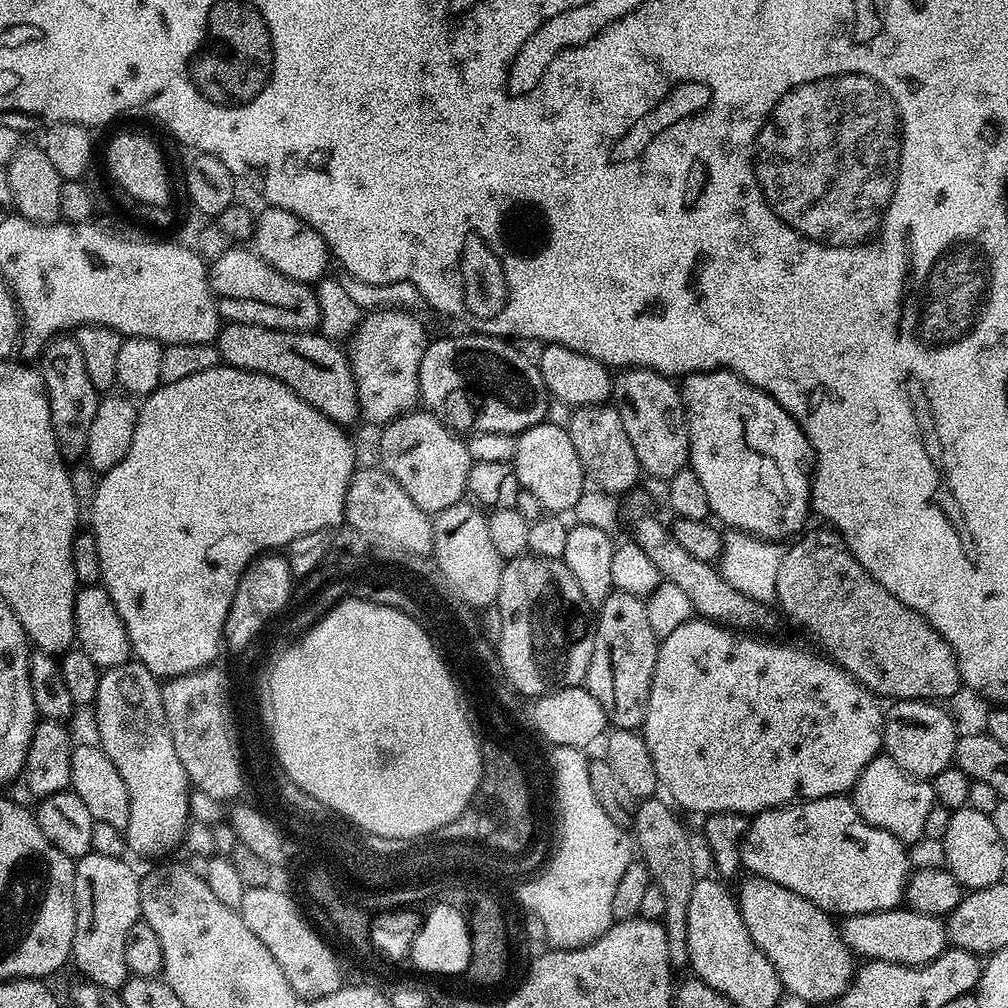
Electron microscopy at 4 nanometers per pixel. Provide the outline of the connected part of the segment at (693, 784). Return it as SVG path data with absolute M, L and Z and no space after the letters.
M693 618L682 626L678 626L678 630L674 630L674 634L660 640L642 735L650 750L650 758L654 758L654 770L660 779L659 787L663 791L665 788L668 791L667 799L685 813L687 813L686 811L700 812L699 814L740 812L743 816L751 817L757 812L765 812L771 808L783 808L785 804L801 800L842 796L851 793L862 770L866 770L866 766L875 756L881 755L884 742L885 709L882 707L881 701L859 680L854 679L835 660L819 651L811 652L810 649L799 648L796 644L767 644L766 641L755 640L752 636L755 635L733 630L723 624L714 624L703 618Z

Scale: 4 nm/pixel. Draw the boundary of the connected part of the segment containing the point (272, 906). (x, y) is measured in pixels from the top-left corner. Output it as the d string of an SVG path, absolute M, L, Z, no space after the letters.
M275 886L266 888L245 888L244 897L239 906L240 917L250 926L250 931L270 954L274 954L274 962L282 966L282 974L286 974L286 982L294 990L294 994L305 1002L324 998L326 994L334 994L338 990L336 965L332 963L331 948L326 942L316 940L315 936L303 928L304 923L297 916L297 901Z

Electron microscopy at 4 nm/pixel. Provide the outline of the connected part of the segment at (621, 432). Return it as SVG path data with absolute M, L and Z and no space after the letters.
M611 403L572 409L567 430L570 442L574 442L578 462L582 462L584 479L593 489L600 489L601 492L620 498L623 492L628 492L636 483L641 483L642 469L638 454L634 454L634 445L626 435L626 426L622 426L622 414L618 414Z

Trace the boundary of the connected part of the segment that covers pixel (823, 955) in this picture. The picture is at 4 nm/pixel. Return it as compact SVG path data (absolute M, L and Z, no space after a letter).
M751 874L745 875L740 882L738 903L742 922L746 922L746 930L750 930L750 938L754 938L758 950L762 950L762 954L766 954L766 958L774 966L783 991L808 1004L826 1006L831 1000L837 1000L852 985L854 975L854 957L840 936L837 921L829 913L814 906L814 902L802 898L802 894L794 894L794 890L778 886L778 882L770 882Z

